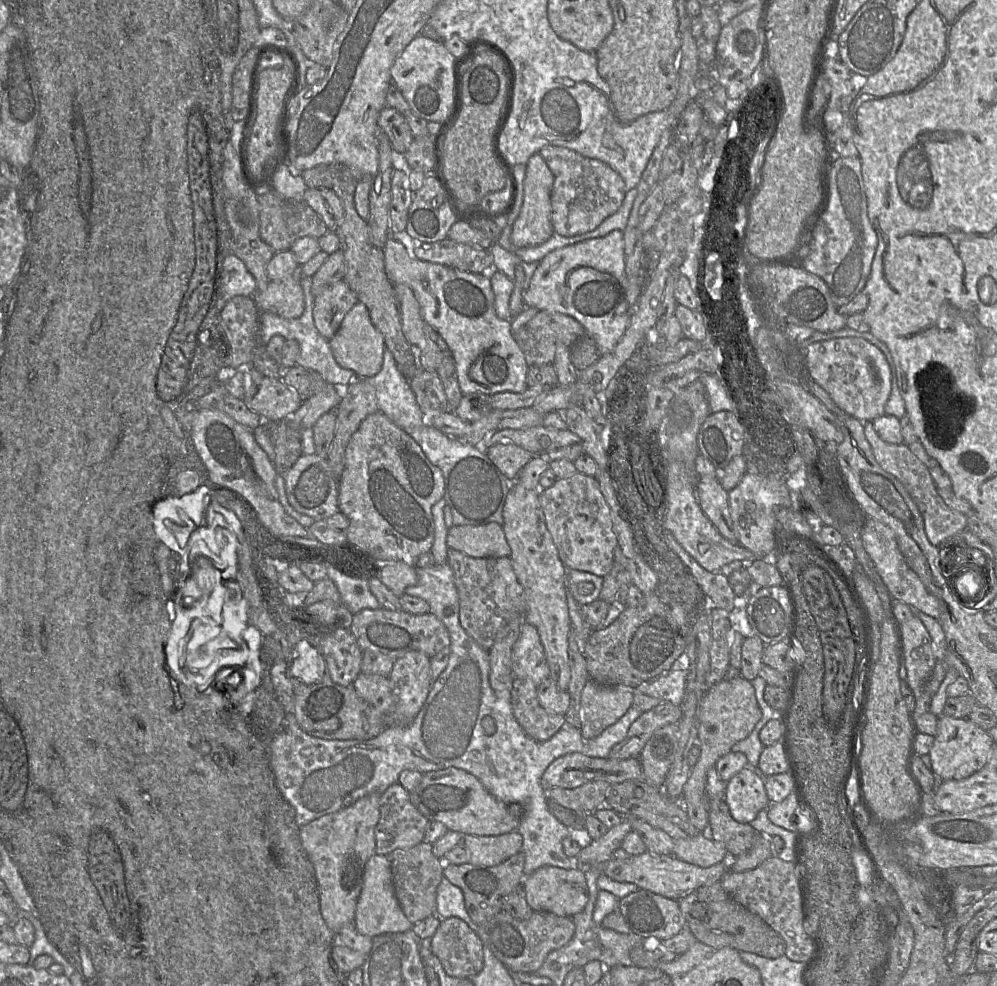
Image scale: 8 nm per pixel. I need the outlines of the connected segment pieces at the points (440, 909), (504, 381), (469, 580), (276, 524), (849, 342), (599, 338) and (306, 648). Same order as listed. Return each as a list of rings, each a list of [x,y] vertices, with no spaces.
[[[445,877],[442,878],[436,895],[436,914],[440,920],[455,917],[463,920],[472,931],[478,932],[476,925],[465,908],[464,895],[460,888],[454,886]]]
[[[391,237],[383,252],[389,280],[412,289],[424,321],[447,343],[463,394],[521,393],[528,388],[529,366],[512,336],[511,321],[497,316],[490,278],[417,259],[400,241]]]
[[[448,548],[447,563],[453,570],[459,597],[459,621],[466,633],[480,647],[489,651],[498,632],[516,616],[525,615],[524,590],[512,567],[510,557],[474,558]]]
[[[200,409],[194,422],[193,440],[202,457],[209,480],[239,496],[256,513],[259,521],[275,537],[314,538],[282,507],[275,487],[277,472],[265,451],[256,442],[253,432],[237,423],[223,411]]]
[[[845,337],[812,343],[804,351],[804,369],[841,410],[855,419],[872,421],[885,414],[892,373],[883,353],[868,341]]]
[[[614,230],[604,237],[594,238],[585,240],[573,245],[569,245],[563,248],[555,249],[554,251],[548,253],[537,265],[537,268],[533,274],[530,281],[530,285],[527,290],[523,293],[523,300],[526,307],[533,307],[539,311],[547,310],[551,312],[558,312],[562,314],[569,315],[576,319],[585,329],[586,334],[592,336],[599,348],[600,354],[604,355],[611,352],[616,344],[620,341],[624,333],[626,332],[629,324],[634,307],[642,294],[647,281],[649,279],[649,274],[644,273],[644,268],[642,267],[642,275],[639,278],[629,278],[625,272],[625,253],[624,253],[624,233],[620,230]]]
[[[318,639],[313,644],[305,640],[300,641],[290,649],[290,680],[295,678],[304,684],[319,683],[326,669],[326,663],[318,647]]]

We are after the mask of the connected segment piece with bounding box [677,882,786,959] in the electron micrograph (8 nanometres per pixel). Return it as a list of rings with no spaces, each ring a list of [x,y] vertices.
[[[721,882],[702,886],[677,900],[688,929],[697,941],[714,948],[730,947],[739,952],[750,952],[776,959],[785,954],[783,938],[758,915],[750,912],[731,898]]]

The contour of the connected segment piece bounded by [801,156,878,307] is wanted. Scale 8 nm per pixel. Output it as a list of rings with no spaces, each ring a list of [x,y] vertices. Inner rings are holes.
[[[836,156],[828,178],[826,211],[813,231],[801,267],[820,277],[836,307],[849,303],[865,287],[877,247],[877,234],[869,220],[859,157]]]

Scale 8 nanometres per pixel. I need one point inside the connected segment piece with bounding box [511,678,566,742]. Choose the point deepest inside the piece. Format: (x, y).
(540, 725)

